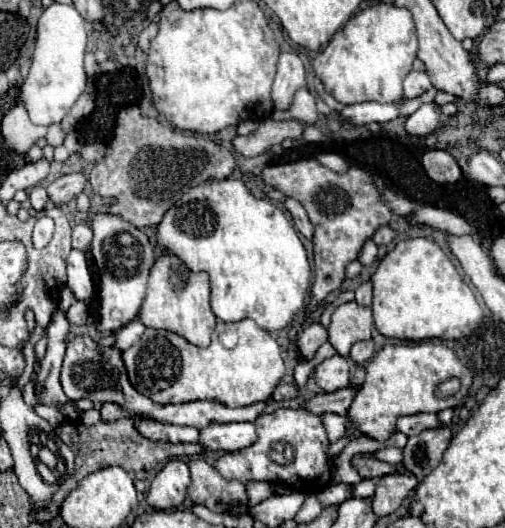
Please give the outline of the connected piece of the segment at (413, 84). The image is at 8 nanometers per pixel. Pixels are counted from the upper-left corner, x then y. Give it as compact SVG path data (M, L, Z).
M410 72L404 78L404 96L406 98L414 98L414 96L426 92L428 88L430 88L430 80L420 72Z

